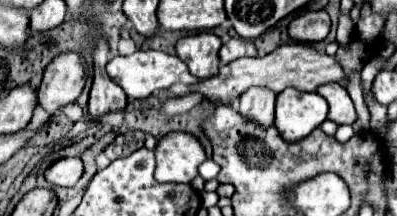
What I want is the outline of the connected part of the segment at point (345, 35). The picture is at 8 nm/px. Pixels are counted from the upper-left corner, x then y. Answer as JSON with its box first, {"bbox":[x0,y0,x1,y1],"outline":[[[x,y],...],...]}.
{"bbox":[336,16,354,46],"outline":[[[340,16],[340,22],[338,22],[338,38],[336,38],[338,44],[346,46],[350,42],[352,34],[354,34],[354,24],[352,24],[350,16]]]}

